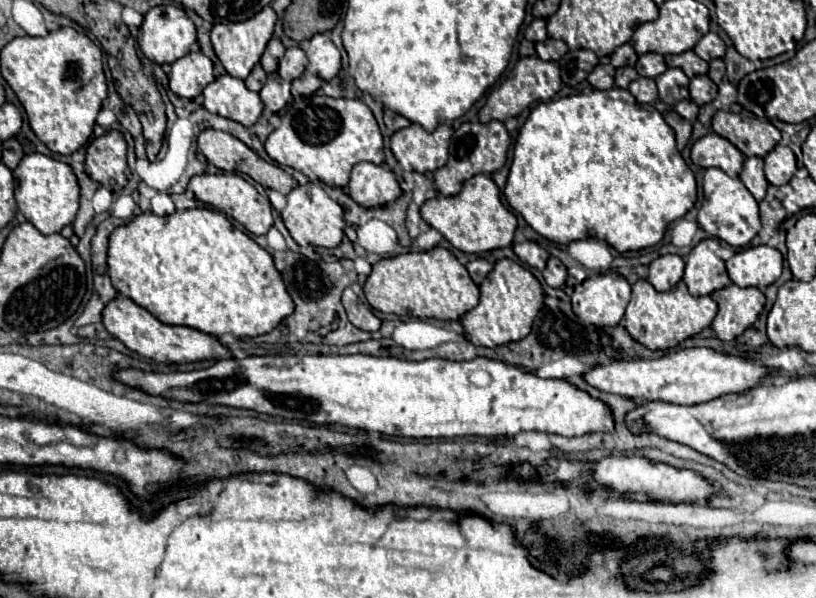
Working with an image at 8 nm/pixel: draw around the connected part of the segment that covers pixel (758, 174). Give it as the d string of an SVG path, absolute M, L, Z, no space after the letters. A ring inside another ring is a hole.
M758 156L746 158L744 160L744 170L740 172L740 180L752 192L752 196L760 202L766 196L766 188L768 188L768 182L766 182L766 176L764 176L762 158L758 158Z

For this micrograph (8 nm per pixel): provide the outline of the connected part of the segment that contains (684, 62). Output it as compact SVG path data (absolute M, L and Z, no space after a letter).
M692 50L682 52L682 54L676 54L676 56L666 56L666 64L670 68L684 70L684 74L688 78L694 78L694 76L700 76L700 74L706 74L708 72L708 62L704 62Z

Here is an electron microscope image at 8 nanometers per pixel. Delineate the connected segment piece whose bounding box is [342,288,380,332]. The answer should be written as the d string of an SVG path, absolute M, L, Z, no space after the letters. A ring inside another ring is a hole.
M346 288L344 294L342 294L342 304L346 308L346 314L348 314L348 320L360 328L360 330L366 330L366 332L376 332L380 328L380 318L374 316L374 312L364 304L360 302L360 298L352 292L352 288Z

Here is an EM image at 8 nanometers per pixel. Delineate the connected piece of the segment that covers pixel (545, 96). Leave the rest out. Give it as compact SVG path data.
M538 56L522 58L514 66L514 70L506 76L506 80L498 88L494 88L490 92L484 108L480 110L480 122L492 122L492 120L504 122L506 118L518 116L530 104L550 100L560 90L560 86L562 86L562 80L560 80L560 66L558 66L558 62L544 62Z

